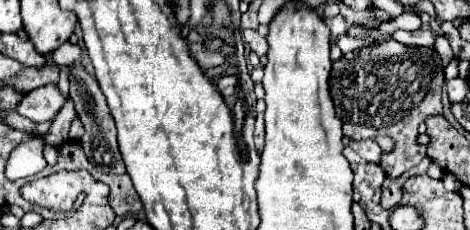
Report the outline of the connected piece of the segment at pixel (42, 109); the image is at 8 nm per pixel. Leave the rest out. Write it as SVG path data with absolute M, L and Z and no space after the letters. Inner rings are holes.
M55 85L41 87L27 93L21 99L21 103L17 105L17 113L31 119L33 123L43 123L43 121L51 121L57 115L57 111L63 107L63 103L65 99Z

